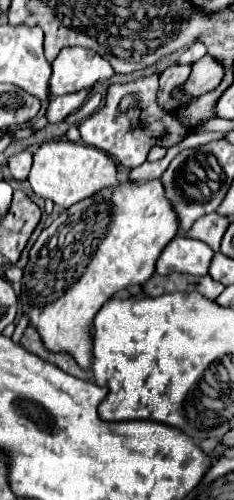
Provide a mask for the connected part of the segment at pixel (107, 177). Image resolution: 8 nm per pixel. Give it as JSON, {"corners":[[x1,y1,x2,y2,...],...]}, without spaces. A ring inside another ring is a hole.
{"corners":[[47,141,33,155,29,183,39,197,51,199,55,205,69,209,71,205,79,203,81,199,93,197,105,187,117,187,117,163,111,155,105,155,101,149,93,149,85,143]]}

